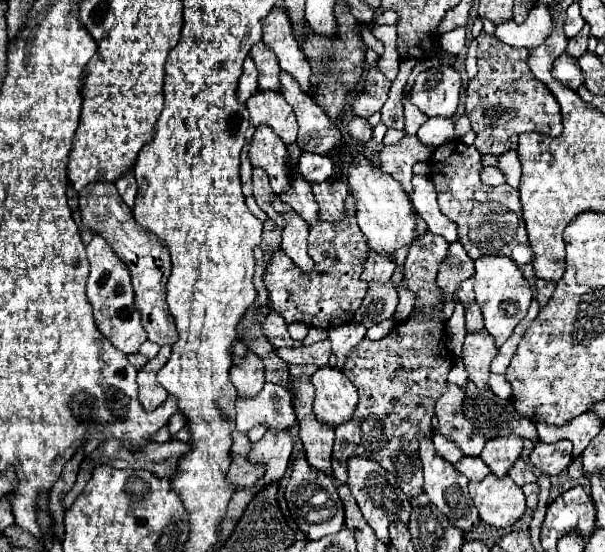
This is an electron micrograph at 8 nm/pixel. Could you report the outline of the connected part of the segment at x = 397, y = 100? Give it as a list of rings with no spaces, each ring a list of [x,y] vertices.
[[[410,57],[410,59],[404,59],[400,63],[400,71],[398,71],[398,77],[396,81],[392,83],[392,89],[390,89],[390,95],[388,95],[388,101],[384,103],[382,107],[382,121],[388,125],[388,127],[394,127],[394,129],[404,129],[404,111],[402,111],[402,93],[404,93],[404,87],[406,87],[406,81],[408,81],[408,75],[412,73],[414,65],[418,63],[418,59]]]

